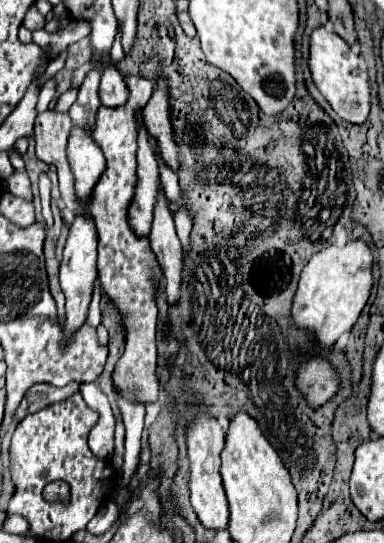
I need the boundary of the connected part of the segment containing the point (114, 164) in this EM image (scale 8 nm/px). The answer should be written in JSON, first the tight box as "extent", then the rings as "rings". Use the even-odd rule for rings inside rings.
{"extent":[35,74,163,404],"rings":[[[123,74],[129,100],[125,106],[107,108],[101,106],[97,110],[95,126],[93,126],[93,138],[97,146],[103,150],[105,156],[105,172],[101,174],[99,182],[95,184],[95,190],[91,192],[91,198],[87,202],[81,202],[75,194],[75,176],[71,174],[69,162],[67,162],[67,140],[71,134],[71,118],[63,112],[41,112],[35,122],[35,154],[39,160],[53,164],[59,174],[61,184],[61,199],[63,206],[67,206],[74,215],[86,213],[93,218],[97,228],[97,270],[101,284],[109,298],[119,306],[121,316],[125,320],[127,328],[127,346],[123,356],[119,358],[113,382],[119,390],[119,394],[127,400],[137,400],[141,404],[153,404],[159,396],[159,378],[155,374],[155,320],[157,320],[157,306],[155,306],[155,292],[163,290],[163,274],[155,260],[155,254],[149,246],[149,238],[137,238],[133,236],[129,224],[127,224],[127,208],[131,202],[131,196],[135,192],[135,154],[137,154],[137,130],[135,130],[135,118],[133,112],[137,108],[143,108],[151,98],[151,86],[153,82],[147,78],[139,78],[135,74]]]}

